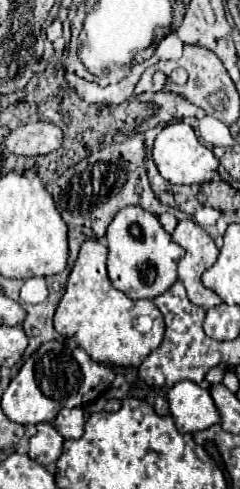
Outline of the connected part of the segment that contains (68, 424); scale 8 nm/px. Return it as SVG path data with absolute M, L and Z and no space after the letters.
M63 408L55 418L55 428L63 438L81 438L85 432L85 414L81 408Z

